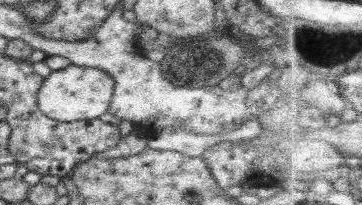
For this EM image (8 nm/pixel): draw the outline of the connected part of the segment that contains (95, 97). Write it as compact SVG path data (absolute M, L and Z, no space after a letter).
M71 63L63 70L51 71L44 78L38 92L37 105L48 118L59 122L91 120L108 112L114 87L115 79L109 73Z

